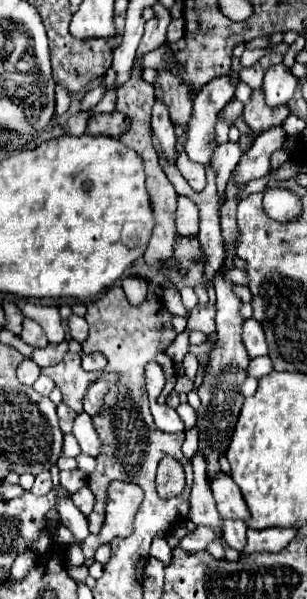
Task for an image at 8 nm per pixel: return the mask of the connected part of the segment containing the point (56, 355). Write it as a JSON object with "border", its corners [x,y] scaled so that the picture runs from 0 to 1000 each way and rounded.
{"border":[[[202,571],[202,574],[156,574],[150,581],[111,584],[104,601],[111,601],[130,614],[150,614],[150,611],[189,608],[189,604],[208,598],[215,588],[221,588],[221,571]]]}

